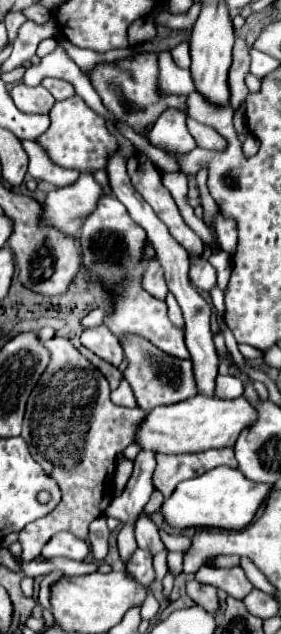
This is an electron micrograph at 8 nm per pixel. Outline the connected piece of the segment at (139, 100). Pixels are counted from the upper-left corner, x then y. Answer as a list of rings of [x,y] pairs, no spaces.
[[[144,53],[136,55],[136,59],[126,59],[112,65],[100,65],[94,67],[94,73],[90,75],[90,81],[100,95],[104,107],[120,121],[126,121],[136,131],[140,131],[146,123],[154,123],[156,117],[168,109],[168,107],[186,107],[186,97],[170,95],[162,97],[156,87],[158,77],[158,57],[156,53]]]

